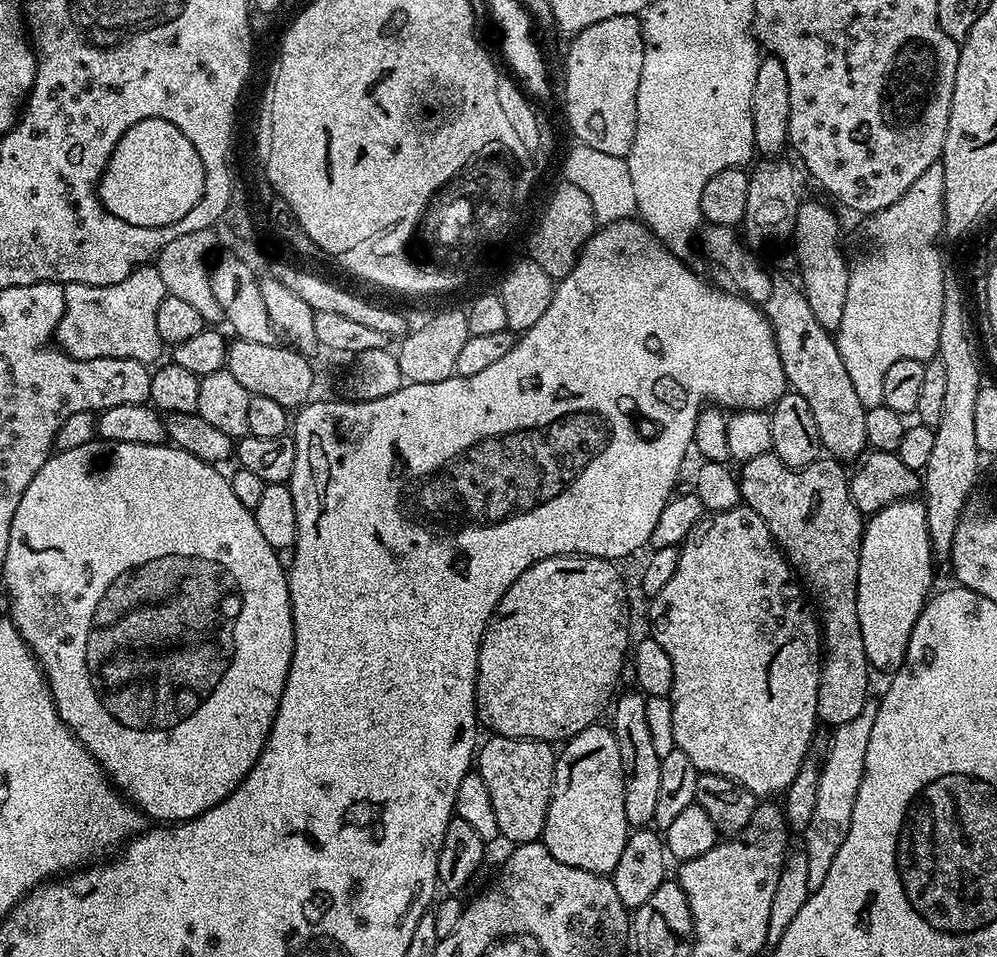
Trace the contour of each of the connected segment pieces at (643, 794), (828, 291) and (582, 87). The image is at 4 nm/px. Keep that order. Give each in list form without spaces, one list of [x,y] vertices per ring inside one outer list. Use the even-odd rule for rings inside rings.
[[[639,690],[631,691],[625,696],[620,694],[615,697],[610,708],[610,727],[616,736],[618,754],[622,758],[626,818],[629,825],[648,826],[654,821],[654,809],[658,802],[659,781],[662,775],[661,757],[654,750],[654,741],[650,738],[650,725],[646,723],[646,697]]]
[[[805,199],[796,215],[791,243],[796,244],[796,264],[800,267],[799,283],[802,285],[806,302],[810,302],[810,310],[814,310],[814,318],[818,318],[822,327],[835,330],[842,322],[842,309],[846,306],[846,282],[850,267],[849,261],[844,261],[844,256],[840,253],[840,224],[836,221],[835,214],[826,205]]]
[[[639,15],[615,16],[605,18],[602,22],[594,22],[594,26],[586,26],[586,30],[575,33],[571,37],[572,45],[568,48],[568,57],[564,60],[564,112],[568,115],[568,124],[577,137],[579,143],[586,147],[593,147],[605,154],[627,157],[630,146],[634,142],[634,130],[636,129],[636,99],[638,98],[638,78],[642,78],[642,54],[644,53],[644,30]]]

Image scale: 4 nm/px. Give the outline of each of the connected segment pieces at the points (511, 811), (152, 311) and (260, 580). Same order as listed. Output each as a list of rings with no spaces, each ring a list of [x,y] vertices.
[[[495,734],[487,738],[489,740],[485,744],[483,741],[478,748],[478,771],[482,782],[486,782],[486,790],[490,790],[490,802],[494,802],[501,837],[505,841],[508,839],[512,846],[540,840],[552,797],[552,774],[556,770],[557,753],[553,745],[546,740],[523,740]]]
[[[137,266],[122,282],[106,286],[66,284],[63,290],[64,313],[54,333],[61,352],[75,360],[122,358],[149,366],[161,359],[160,351],[166,345],[158,334],[158,302],[166,293],[156,267]]]
[[[97,438],[97,439],[94,439],[94,440],[92,440],[92,441],[91,441],[91,442],[89,442],[89,444],[87,444],[87,445],[86,445],[86,446],[77,446],[77,447],[76,447],[76,449],[75,449],[75,450],[66,450],[66,451],[65,451],[65,452],[56,452],[56,453],[55,453],[55,454],[53,454],[53,455],[51,455],[51,456],[49,456],[49,457],[48,457],[48,460],[47,460],[47,462],[45,462],[45,463],[44,463],[44,465],[43,465],[43,466],[42,466],[42,470],[38,470],[38,474],[34,474],[34,478],[33,478],[33,479],[32,479],[32,481],[31,481],[31,482],[30,482],[30,486],[26,486],[26,494],[22,494],[22,502],[18,502],[18,510],[14,510],[14,522],[10,522],[10,542],[9,542],[9,543],[8,543],[8,545],[7,545],[7,546],[6,546],[6,562],[5,562],[5,563],[4,563],[4,565],[3,565],[3,566],[2,566],[2,572],[4,572],[4,588],[5,588],[5,590],[6,590],[6,591],[8,591],[8,604],[9,604],[9,606],[10,606],[10,607],[12,607],[12,613],[10,613],[10,619],[11,619],[11,621],[12,621],[12,623],[13,623],[13,624],[15,624],[15,626],[16,626],[16,629],[18,629],[18,631],[19,631],[19,632],[20,632],[20,636],[21,636],[21,638],[22,638],[22,639],[23,639],[23,640],[25,640],[25,641],[26,641],[26,643],[28,643],[28,647],[29,647],[29,648],[31,648],[31,649],[32,649],[32,653],[34,653],[34,655],[36,655],[36,661],[38,661],[38,663],[40,663],[40,669],[41,669],[41,670],[42,670],[42,671],[44,671],[44,678],[45,678],[45,680],[47,680],[47,681],[48,681],[48,689],[50,689],[50,690],[51,690],[51,692],[52,692],[52,701],[53,701],[53,702],[54,702],[54,706],[55,706],[55,707],[56,707],[56,709],[57,709],[57,710],[58,710],[58,714],[59,714],[59,715],[60,715],[60,721],[61,721],[61,722],[63,722],[63,723],[64,723],[64,725],[65,725],[65,726],[67,726],[67,728],[68,728],[68,729],[70,729],[70,731],[72,731],[72,733],[73,733],[73,734],[74,734],[74,735],[76,735],[76,737],[77,737],[77,738],[79,738],[79,740],[80,740],[80,741],[82,741],[82,743],[84,743],[84,745],[85,745],[85,746],[86,746],[86,750],[90,750],[90,754],[91,754],[91,755],[92,755],[92,757],[93,757],[93,758],[94,758],[94,759],[96,759],[96,760],[97,760],[97,761],[98,761],[98,762],[99,762],[99,764],[101,764],[101,766],[102,766],[102,767],[104,767],[104,770],[105,770],[105,772],[107,772],[107,773],[108,773],[108,778],[109,778],[109,780],[111,780],[111,781],[112,781],[112,783],[113,783],[113,784],[115,784],[115,785],[116,785],[116,787],[117,787],[117,789],[119,789],[119,791],[120,791],[120,792],[121,792],[121,793],[123,793],[123,795],[124,795],[124,796],[125,796],[125,797],[127,797],[127,799],[128,799],[128,800],[129,800],[129,801],[131,801],[131,803],[133,803],[133,804],[135,804],[135,805],[136,805],[136,807],[137,807],[137,808],[139,808],[139,809],[141,809],[141,810],[142,810],[142,812],[143,812],[143,815],[144,815],[144,816],[145,816],[145,817],[148,817],[148,816],[153,816],[153,818],[154,818],[154,819],[156,819],[156,820],[153,820],[153,821],[156,821],[156,822],[179,822],[179,821],[181,821],[181,820],[193,820],[193,818],[194,818],[194,817],[195,817],[195,816],[201,816],[201,815],[202,815],[202,814],[203,814],[203,812],[205,812],[205,811],[206,811],[206,810],[210,810],[210,809],[211,809],[211,808],[213,808],[213,807],[214,807],[214,806],[218,806],[218,802],[222,802],[222,801],[223,801],[223,800],[225,800],[225,798],[226,798],[226,797],[227,797],[227,796],[229,796],[229,794],[231,794],[231,792],[232,792],[232,791],[233,791],[233,790],[234,790],[234,789],[236,789],[236,787],[237,787],[237,786],[239,786],[239,784],[240,784],[240,783],[241,783],[241,782],[243,782],[243,780],[245,780],[245,779],[246,779],[246,778],[247,778],[247,776],[248,776],[248,775],[249,775],[249,774],[250,774],[250,770],[251,770],[251,769],[252,769],[252,767],[253,767],[253,766],[254,766],[254,762],[258,762],[258,758],[259,758],[259,757],[260,757],[260,755],[261,755],[261,754],[262,754],[262,750],[263,750],[263,749],[264,749],[264,747],[265,747],[265,746],[266,746],[266,742],[267,742],[267,741],[268,741],[268,735],[269,735],[269,734],[270,734],[270,730],[271,730],[271,729],[272,729],[272,727],[273,727],[273,726],[274,726],[274,718],[275,718],[275,717],[276,717],[276,715],[277,715],[277,714],[278,714],[278,702],[282,702],[282,690],[283,690],[283,689],[284,689],[284,687],[285,687],[285,686],[286,686],[286,674],[287,674],[287,673],[288,673],[288,671],[289,671],[289,670],[290,670],[290,658],[291,658],[291,657],[292,657],[292,655],[293,655],[293,654],[294,654],[294,622],[293,622],[293,621],[292,621],[292,607],[291,607],[291,606],[290,606],[290,590],[289,590],[289,589],[288,589],[288,574],[287,574],[287,571],[286,571],[286,569],[285,569],[285,568],[283,568],[283,566],[281,566],[281,564],[280,564],[280,563],[279,563],[279,562],[278,562],[278,558],[277,558],[277,557],[276,557],[276,549],[275,549],[275,548],[272,548],[272,547],[271,547],[271,546],[270,546],[270,542],[266,542],[266,538],[262,538],[262,534],[261,534],[261,533],[260,533],[260,531],[259,531],[259,530],[258,530],[258,522],[257,522],[257,521],[256,521],[256,519],[254,519],[254,517],[253,517],[253,516],[252,516],[252,509],[250,509],[250,508],[247,508],[247,507],[246,507],[246,506],[242,506],[242,502],[238,502],[238,497],[236,497],[236,495],[235,495],[235,494],[234,494],[234,490],[233,490],[233,489],[232,489],[232,487],[231,487],[231,486],[230,486],[230,482],[229,482],[229,481],[228,481],[228,476],[227,476],[227,475],[225,475],[225,473],[223,473],[223,474],[222,474],[222,473],[220,473],[220,471],[221,471],[221,469],[220,469],[220,468],[219,468],[219,467],[216,467],[216,466],[213,466],[213,465],[211,465],[211,464],[207,464],[207,462],[205,462],[205,461],[204,461],[204,460],[199,460],[199,459],[198,459],[198,458],[194,458],[194,454],[190,454],[190,453],[189,453],[189,452],[187,452],[187,451],[186,451],[186,450],[182,450],[182,449],[181,449],[181,448],[173,448],[173,447],[172,447],[172,445],[171,445],[171,444],[169,444],[169,443],[167,443],[167,442],[165,442],[165,443],[162,443],[162,444],[135,444],[135,443],[134,443],[134,442],[110,442],[110,441],[109,441],[109,440],[102,440],[102,439],[99,439],[99,438]]]

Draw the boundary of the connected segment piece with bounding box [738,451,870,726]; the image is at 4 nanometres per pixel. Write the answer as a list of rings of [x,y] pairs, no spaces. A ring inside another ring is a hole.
[[[773,451],[743,461],[738,468],[742,503],[766,522],[780,551],[810,596],[812,591],[814,604],[816,599],[822,629],[816,715],[819,723],[827,726],[851,722],[870,698],[870,665],[866,646],[862,646],[856,605],[860,543],[866,520],[848,492],[850,476],[847,471],[844,473],[844,468],[835,458],[821,458],[805,468],[788,468]]]

